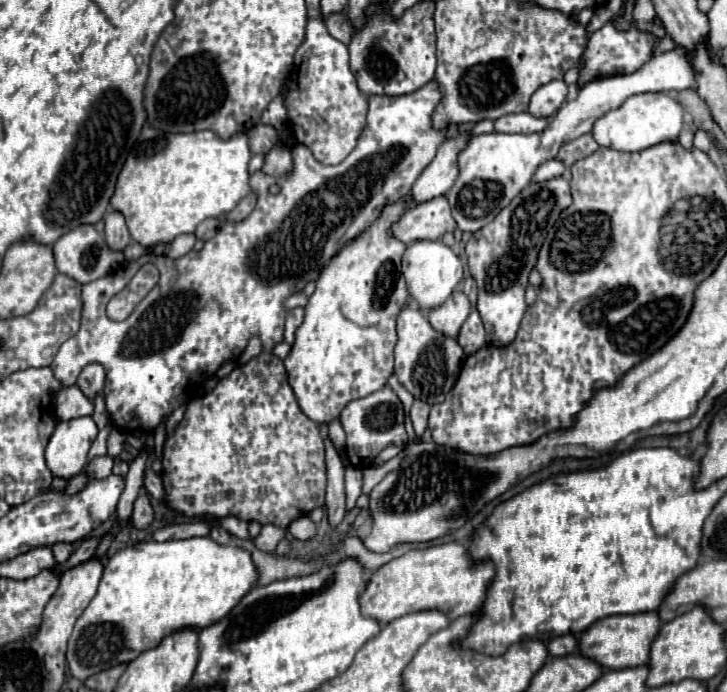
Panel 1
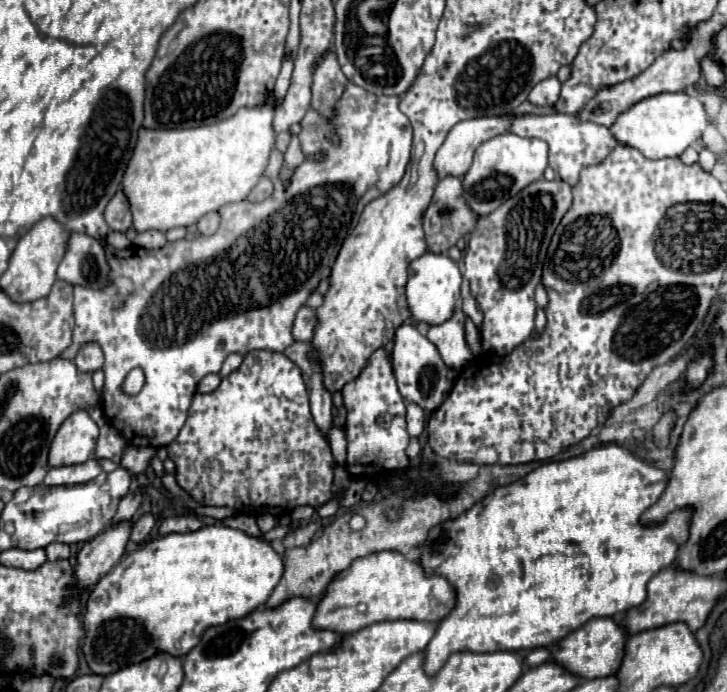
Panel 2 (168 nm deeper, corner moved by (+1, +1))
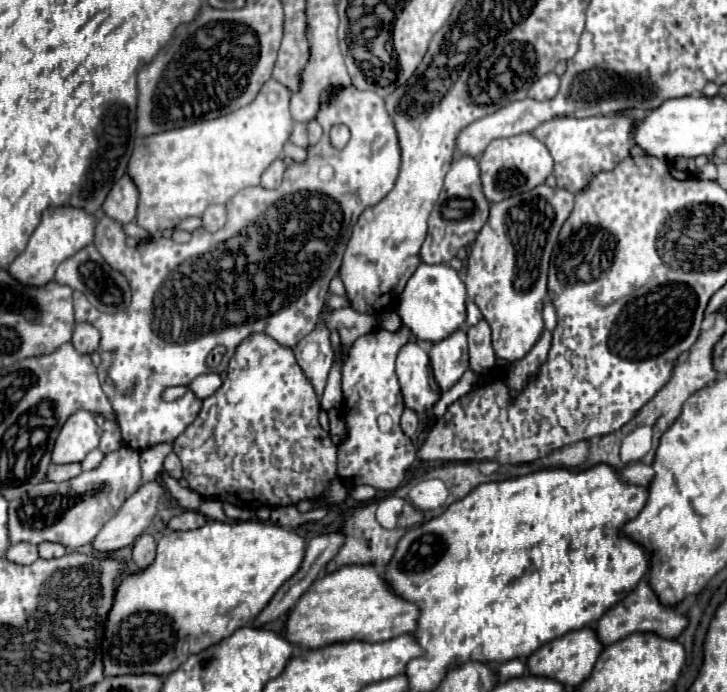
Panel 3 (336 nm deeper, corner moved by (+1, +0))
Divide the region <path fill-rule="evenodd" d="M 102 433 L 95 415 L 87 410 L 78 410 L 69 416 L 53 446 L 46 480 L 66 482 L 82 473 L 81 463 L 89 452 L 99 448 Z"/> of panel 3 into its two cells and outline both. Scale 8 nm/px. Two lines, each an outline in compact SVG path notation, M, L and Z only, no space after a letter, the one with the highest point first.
M78 410L66 419L51 454L51 463L82 463L89 452L99 448L102 427L95 422L95 415Z
M70 463L70 464L49 464L46 480L49 482L66 482L71 478L76 478L82 473L83 468L81 463Z

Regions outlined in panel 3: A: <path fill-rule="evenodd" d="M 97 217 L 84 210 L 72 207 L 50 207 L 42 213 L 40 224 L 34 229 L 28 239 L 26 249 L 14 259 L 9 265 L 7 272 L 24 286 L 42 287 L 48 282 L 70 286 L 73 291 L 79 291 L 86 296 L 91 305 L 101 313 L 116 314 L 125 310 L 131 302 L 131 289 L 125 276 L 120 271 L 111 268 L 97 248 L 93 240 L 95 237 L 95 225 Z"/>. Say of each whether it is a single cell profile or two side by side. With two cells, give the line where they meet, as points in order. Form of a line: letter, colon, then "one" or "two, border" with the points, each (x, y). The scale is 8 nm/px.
A: two, border (92, 243), (88, 243), (70, 255), (55, 270), (54, 280)

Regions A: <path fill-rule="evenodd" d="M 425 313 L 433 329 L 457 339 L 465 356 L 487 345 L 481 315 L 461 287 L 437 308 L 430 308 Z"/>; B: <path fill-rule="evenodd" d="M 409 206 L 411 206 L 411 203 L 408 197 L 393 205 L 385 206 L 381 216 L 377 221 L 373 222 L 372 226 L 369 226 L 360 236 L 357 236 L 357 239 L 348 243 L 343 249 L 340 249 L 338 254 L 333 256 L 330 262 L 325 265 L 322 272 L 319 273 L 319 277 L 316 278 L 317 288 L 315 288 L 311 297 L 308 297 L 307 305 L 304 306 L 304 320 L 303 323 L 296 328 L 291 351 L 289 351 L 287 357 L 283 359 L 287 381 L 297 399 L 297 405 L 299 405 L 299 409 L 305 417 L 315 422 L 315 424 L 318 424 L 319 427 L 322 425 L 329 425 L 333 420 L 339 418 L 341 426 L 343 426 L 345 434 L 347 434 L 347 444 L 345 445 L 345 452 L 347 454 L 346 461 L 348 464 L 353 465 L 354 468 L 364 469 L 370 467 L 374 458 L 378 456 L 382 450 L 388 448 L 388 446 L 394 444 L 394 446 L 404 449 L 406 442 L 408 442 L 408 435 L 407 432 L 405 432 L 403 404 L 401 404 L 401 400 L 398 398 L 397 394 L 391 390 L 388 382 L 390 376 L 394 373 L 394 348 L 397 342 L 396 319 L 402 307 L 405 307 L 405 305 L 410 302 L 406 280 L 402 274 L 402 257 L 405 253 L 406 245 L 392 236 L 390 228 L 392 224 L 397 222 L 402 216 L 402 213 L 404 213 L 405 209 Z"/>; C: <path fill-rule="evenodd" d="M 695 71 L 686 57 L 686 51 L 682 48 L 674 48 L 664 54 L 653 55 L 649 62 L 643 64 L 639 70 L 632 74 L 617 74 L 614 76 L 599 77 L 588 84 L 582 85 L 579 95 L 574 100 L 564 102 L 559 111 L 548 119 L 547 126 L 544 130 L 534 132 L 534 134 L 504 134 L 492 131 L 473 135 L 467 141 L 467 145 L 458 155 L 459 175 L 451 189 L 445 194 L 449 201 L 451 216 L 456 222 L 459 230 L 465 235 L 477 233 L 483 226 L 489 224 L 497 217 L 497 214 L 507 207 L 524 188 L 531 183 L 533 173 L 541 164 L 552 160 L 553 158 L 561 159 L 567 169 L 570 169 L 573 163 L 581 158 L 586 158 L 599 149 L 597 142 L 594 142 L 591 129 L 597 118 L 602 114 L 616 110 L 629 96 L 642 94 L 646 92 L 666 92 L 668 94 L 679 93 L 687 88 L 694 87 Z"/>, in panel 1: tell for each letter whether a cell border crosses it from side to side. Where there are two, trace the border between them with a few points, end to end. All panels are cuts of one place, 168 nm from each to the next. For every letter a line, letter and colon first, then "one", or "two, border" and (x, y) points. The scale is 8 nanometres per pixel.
A: two, border (474, 307), (460, 325), (456, 338)
B: two, border (387, 385), (363, 397), (354, 399), (340, 413), (339, 417)
C: two, border (589, 133), (583, 133), (565, 143), (556, 154), (556, 157)

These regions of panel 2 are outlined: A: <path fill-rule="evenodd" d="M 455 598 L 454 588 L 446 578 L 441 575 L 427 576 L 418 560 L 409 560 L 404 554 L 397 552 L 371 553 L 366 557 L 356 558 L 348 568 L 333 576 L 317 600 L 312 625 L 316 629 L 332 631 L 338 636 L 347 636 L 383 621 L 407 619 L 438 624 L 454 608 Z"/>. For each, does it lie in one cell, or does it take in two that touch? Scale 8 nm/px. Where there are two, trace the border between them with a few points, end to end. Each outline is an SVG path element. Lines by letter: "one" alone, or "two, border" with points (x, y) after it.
A: one

